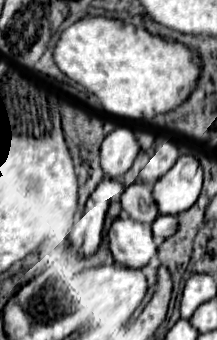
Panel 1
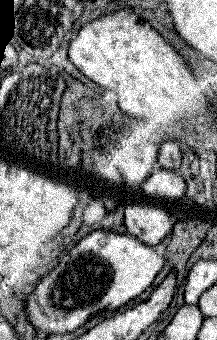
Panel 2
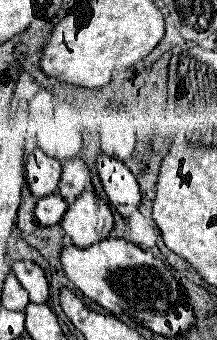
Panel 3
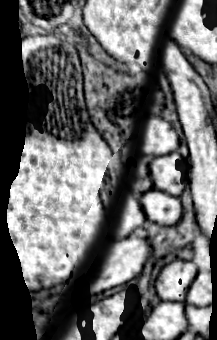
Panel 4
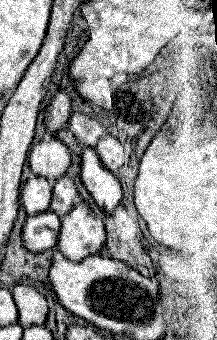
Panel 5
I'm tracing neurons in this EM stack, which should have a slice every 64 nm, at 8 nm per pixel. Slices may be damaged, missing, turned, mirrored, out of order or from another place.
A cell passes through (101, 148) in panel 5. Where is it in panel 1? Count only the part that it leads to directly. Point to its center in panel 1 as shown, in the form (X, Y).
(118, 151)

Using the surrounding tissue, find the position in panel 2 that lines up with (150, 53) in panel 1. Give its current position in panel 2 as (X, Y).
(169, 56)

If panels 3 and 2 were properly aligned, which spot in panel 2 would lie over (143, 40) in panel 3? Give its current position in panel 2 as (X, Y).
(84, 67)

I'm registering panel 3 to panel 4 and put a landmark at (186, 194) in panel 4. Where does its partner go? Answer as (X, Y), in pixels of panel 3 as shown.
(26, 194)

